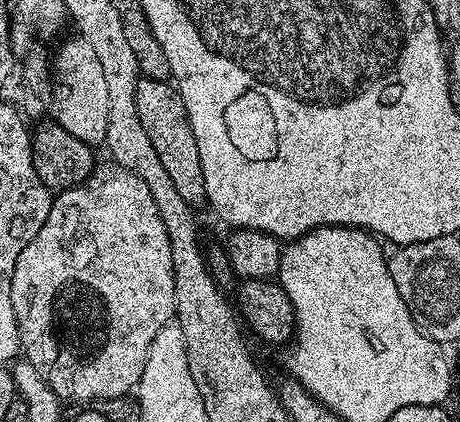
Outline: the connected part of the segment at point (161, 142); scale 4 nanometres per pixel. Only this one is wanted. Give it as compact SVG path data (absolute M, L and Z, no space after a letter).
M142 77L136 82L136 115L140 115L140 123L144 131L148 131L148 139L152 139L152 147L156 147L156 155L160 155L160 163L164 163L164 171L168 171L180 199L192 207L205 206L206 187L204 167L200 167L200 147L196 147L196 135L192 135L188 111L177 88L169 80L153 81Z

